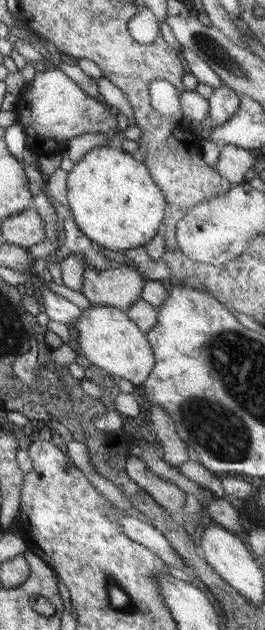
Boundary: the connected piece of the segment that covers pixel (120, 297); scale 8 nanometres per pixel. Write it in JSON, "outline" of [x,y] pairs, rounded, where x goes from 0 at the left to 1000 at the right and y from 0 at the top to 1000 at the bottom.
{"outline":[[[487,424],[404,430],[325,425],[313,441],[317,452],[302,463],[336,475],[347,486],[423,486],[472,495],[532,471],[558,444],[558,440]]]}

